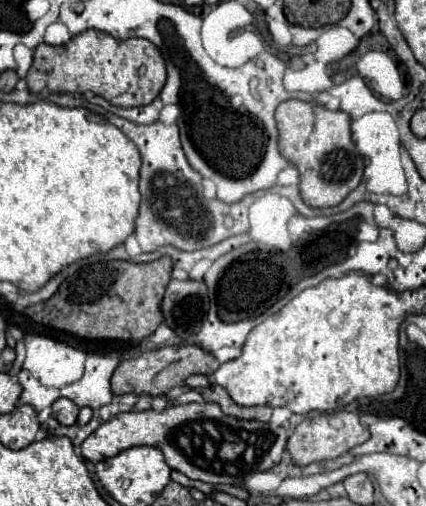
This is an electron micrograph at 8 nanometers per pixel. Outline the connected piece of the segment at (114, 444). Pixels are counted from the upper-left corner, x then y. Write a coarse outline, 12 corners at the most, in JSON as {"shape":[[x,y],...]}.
{"shape":[[215,403],[129,411],[81,455],[161,447],[191,479],[241,483],[275,467],[285,429]]}

